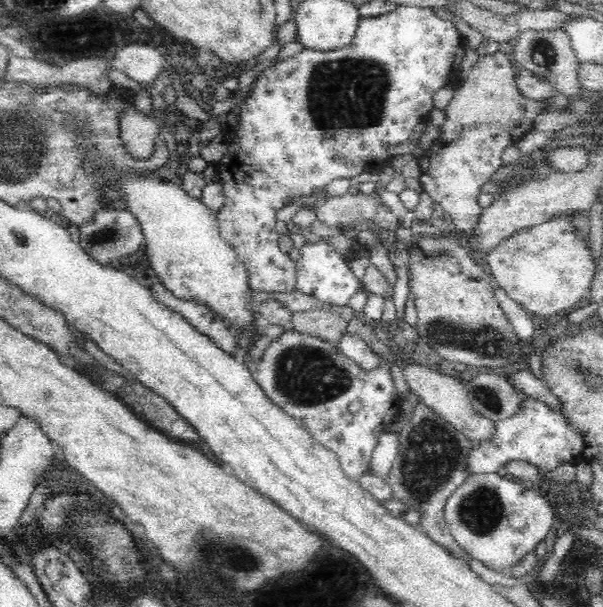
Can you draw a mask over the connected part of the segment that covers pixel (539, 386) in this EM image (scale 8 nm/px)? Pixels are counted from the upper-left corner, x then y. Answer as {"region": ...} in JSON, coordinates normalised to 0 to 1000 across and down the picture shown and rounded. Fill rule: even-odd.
{"region":[[[877,606],[857,610],[842,624],[842,629],[884,657],[904,664],[914,675],[927,679],[935,687],[930,659],[907,638],[902,623],[894,624]]]}

